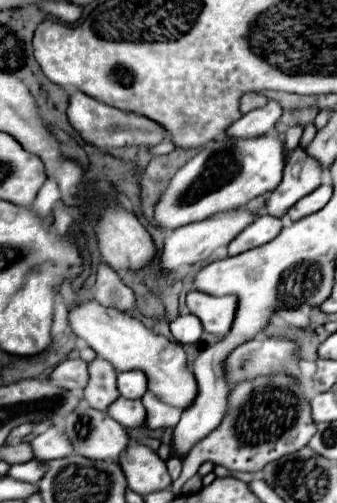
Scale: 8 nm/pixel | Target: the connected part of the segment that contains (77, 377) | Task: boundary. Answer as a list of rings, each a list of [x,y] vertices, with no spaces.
[[[74,358],[58,364],[48,376],[48,382],[64,386],[64,390],[82,390],[88,384],[88,378],[88,364],[80,358]]]

